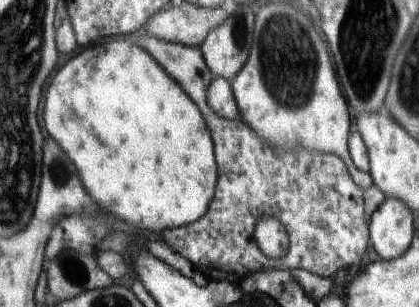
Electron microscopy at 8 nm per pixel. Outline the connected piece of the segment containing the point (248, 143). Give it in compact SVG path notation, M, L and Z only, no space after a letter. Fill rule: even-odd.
M145 34L138 35L136 39L181 87L185 85L185 93L193 97L199 109L205 109L205 117L209 117L209 129L213 129L213 141L217 141L217 165L221 165L221 185L217 185L217 201L213 201L213 209L209 209L209 213L205 213L201 220L181 228L163 229L160 232L161 239L172 251L185 257L193 265L194 271L207 277L209 282L227 280L240 286L247 275L265 269L302 269L331 278L339 269L357 265L363 259L363 253L369 245L369 231L363 213L363 193L351 181L349 169L341 157L307 149L277 149L277 145L261 137L261 133L257 133L251 125L238 119L228 120L220 117L207 101L209 85L215 75L205 62L201 47L165 42ZM263 215L276 217L287 229L290 245L283 259L269 259L263 255L254 239L255 223Z

